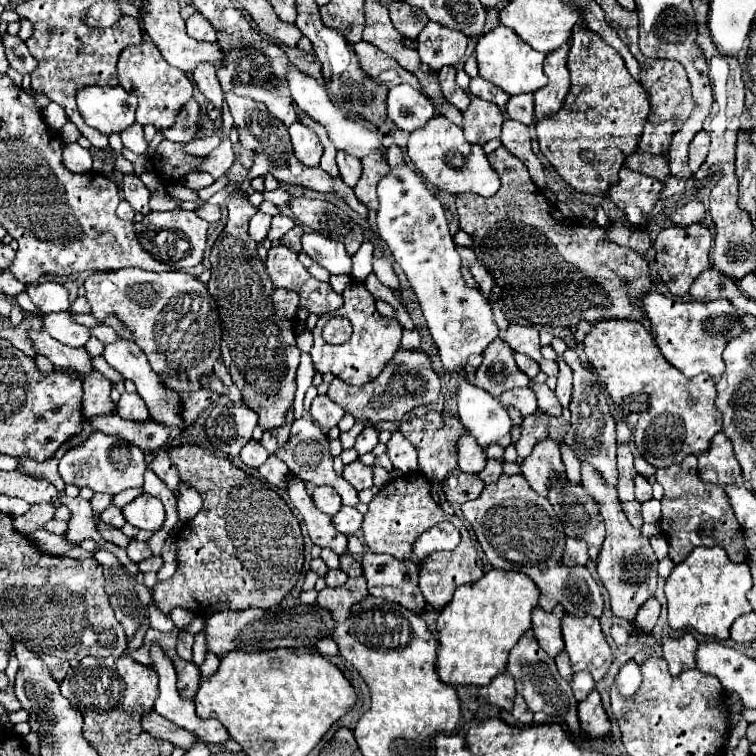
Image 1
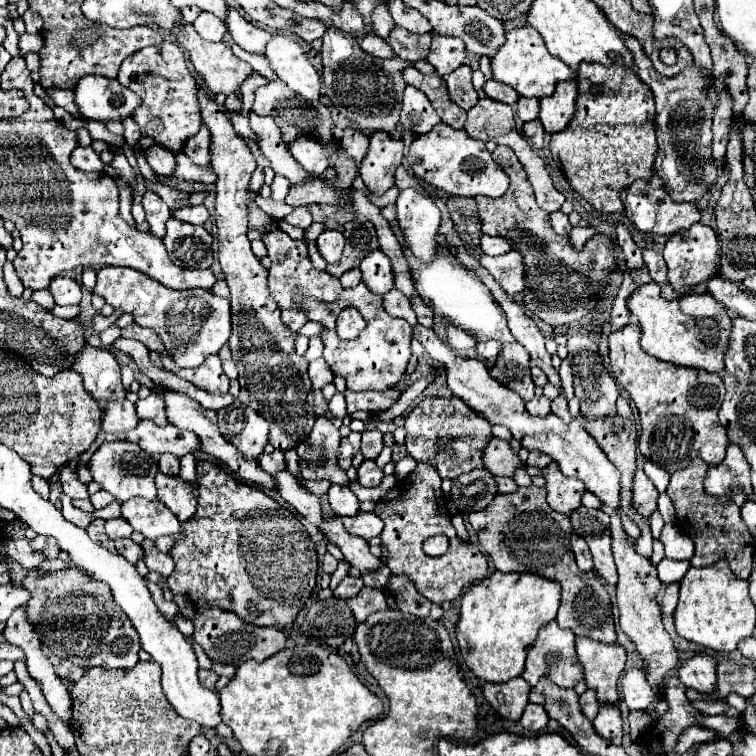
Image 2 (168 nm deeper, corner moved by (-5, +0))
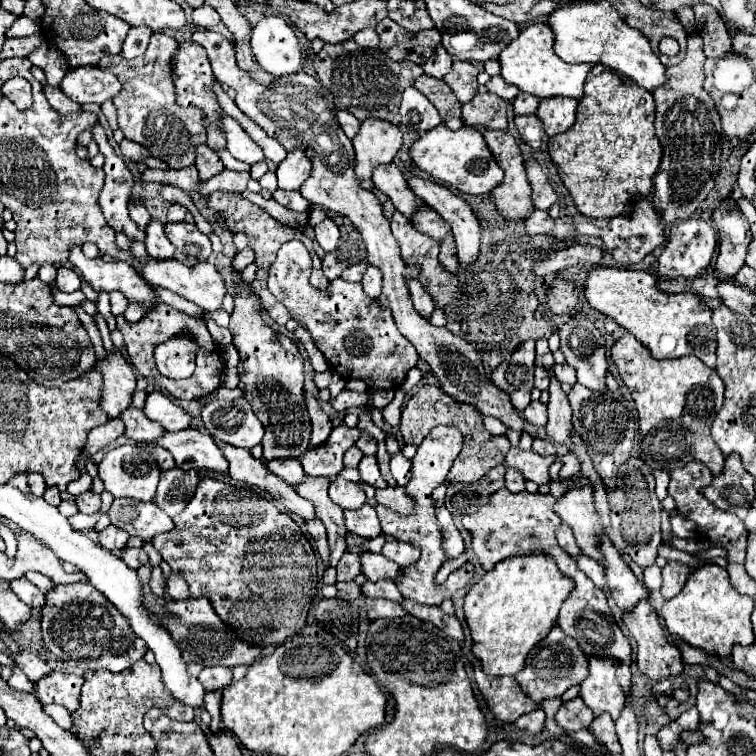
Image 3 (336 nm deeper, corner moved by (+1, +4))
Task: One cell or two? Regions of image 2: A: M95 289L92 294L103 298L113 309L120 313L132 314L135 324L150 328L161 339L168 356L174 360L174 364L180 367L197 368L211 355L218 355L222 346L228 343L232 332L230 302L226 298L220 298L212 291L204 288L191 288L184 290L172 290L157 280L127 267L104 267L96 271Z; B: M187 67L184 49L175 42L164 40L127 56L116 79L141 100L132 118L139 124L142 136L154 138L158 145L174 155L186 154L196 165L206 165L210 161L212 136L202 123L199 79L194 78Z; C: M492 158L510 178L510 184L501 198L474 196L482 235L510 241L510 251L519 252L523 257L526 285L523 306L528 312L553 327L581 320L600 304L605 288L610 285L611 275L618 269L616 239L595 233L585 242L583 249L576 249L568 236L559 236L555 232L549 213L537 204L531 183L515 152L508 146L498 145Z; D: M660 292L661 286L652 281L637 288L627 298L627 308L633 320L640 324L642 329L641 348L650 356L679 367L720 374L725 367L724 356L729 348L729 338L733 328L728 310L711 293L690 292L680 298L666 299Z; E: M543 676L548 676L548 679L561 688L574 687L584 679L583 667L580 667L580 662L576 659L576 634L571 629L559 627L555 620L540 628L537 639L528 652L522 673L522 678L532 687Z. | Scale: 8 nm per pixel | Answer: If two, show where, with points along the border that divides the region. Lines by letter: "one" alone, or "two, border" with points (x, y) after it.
A: one
B: two, border (201, 122), (198, 130), (183, 142), (183, 152)
C: one
D: one
E: one

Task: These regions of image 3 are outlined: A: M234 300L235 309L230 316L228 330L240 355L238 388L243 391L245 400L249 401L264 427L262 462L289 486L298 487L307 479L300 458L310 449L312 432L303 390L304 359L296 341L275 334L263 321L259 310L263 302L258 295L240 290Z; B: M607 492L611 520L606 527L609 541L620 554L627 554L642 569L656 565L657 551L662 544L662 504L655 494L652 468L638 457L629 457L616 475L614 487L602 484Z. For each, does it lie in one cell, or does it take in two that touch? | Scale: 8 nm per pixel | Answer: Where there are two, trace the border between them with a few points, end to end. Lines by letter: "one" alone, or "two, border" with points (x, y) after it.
A: two, border (299, 459), (271, 459), (267, 464)
B: one

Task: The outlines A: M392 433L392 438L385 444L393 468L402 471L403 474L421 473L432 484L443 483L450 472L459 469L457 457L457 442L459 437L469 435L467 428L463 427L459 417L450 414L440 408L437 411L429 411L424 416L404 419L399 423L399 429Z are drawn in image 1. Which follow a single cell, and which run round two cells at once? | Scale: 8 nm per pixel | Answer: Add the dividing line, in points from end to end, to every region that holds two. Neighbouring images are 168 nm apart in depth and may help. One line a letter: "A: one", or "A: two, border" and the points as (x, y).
A: two, border (399, 429), (416, 452), (418, 471)

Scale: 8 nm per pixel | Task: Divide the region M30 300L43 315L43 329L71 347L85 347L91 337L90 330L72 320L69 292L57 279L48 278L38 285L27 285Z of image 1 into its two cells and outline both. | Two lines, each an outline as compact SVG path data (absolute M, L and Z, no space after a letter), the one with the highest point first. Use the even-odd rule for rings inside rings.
M48 278L38 285L27 285L25 292L42 315L71 309L71 302L68 300L69 292L57 279Z
M71 309L43 315L43 329L46 329L52 338L71 347L85 347L91 337L86 326L72 320Z

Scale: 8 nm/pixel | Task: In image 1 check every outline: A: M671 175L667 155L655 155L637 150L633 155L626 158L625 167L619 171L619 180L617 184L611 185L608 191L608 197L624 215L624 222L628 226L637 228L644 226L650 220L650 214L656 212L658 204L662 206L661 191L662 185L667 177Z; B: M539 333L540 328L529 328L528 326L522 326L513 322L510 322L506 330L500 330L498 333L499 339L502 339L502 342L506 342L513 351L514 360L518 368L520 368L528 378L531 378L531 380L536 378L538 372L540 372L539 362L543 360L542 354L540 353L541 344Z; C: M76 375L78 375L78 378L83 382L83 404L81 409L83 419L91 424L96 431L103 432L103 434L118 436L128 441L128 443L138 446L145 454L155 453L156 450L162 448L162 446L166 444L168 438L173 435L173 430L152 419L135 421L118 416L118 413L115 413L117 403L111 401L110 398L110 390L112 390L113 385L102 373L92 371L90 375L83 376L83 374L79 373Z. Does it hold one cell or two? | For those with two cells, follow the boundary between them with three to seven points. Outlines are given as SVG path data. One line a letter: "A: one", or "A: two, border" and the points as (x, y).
A: two, border (625, 167), (655, 178), (661, 184)
B: two, border (513, 353), (523, 353), (532, 357), (538, 363)
C: two, border (114, 413), (95, 415), (86, 420)

